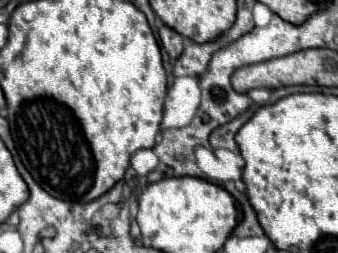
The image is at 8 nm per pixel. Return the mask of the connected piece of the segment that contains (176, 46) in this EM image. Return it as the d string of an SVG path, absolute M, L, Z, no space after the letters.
M162 26L160 32L158 32L158 36L160 36L160 42L162 42L162 46L166 48L166 52L170 54L172 60L182 54L184 36L180 36L176 30L172 30L172 28L168 28L168 26Z

